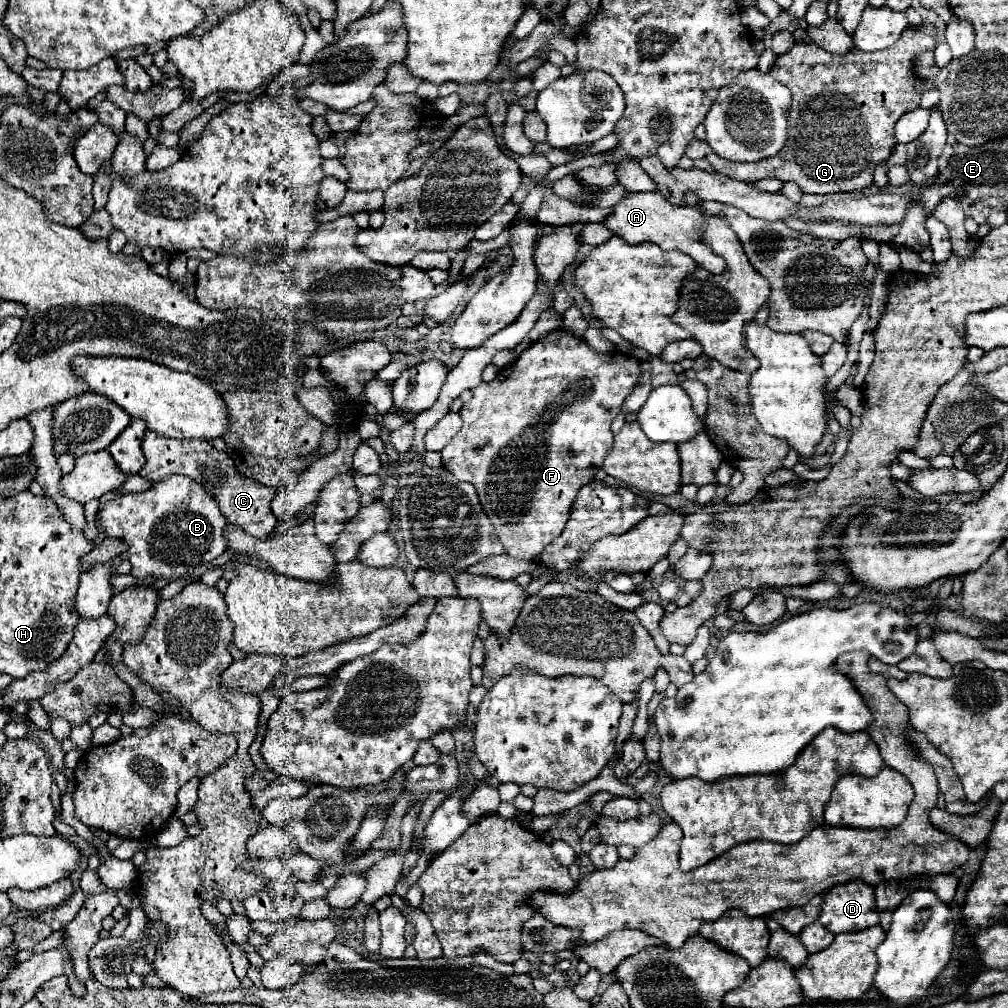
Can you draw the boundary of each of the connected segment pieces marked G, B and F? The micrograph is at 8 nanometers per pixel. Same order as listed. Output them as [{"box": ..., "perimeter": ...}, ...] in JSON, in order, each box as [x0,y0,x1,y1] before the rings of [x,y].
[{"box":[686,24,936,194],"perimeter":[[[932,24],[908,26],[896,40],[896,44],[875,52],[864,52],[854,48],[840,56],[822,50],[814,42],[796,42],[788,52],[776,56],[776,62],[772,66],[772,78],[778,80],[780,84],[786,84],[792,90],[792,106],[788,114],[788,142],[784,150],[774,158],[742,166],[716,156],[716,152],[712,152],[712,148],[708,148],[704,140],[694,138],[686,148],[686,156],[692,160],[704,158],[716,168],[716,172],[724,172],[726,176],[732,176],[734,180],[742,182],[756,182],[760,178],[778,178],[780,182],[796,182],[802,188],[802,192],[808,194],[860,192],[872,184],[874,168],[884,160],[888,160],[892,150],[896,148],[896,138],[894,138],[896,120],[904,112],[920,104],[922,98],[922,94],[918,92],[920,80],[912,72],[914,58],[920,56],[920,52],[934,48],[936,48],[936,28]]]},{"box":[98,474,226,580],"perimeter":[[[182,474],[166,476],[146,492],[126,494],[106,502],[98,518],[106,536],[118,536],[130,546],[128,560],[134,578],[154,574],[156,578],[178,580],[190,568],[210,562],[226,550],[226,540],[222,536],[226,518],[216,498]]]},{"box":[442,330,640,560],"perimeter":[[[554,330],[532,342],[510,366],[498,372],[494,382],[482,382],[472,390],[472,400],[460,410],[462,430],[444,446],[442,462],[456,480],[470,482],[476,488],[484,512],[494,518],[498,540],[508,556],[518,560],[538,558],[560,536],[578,490],[592,482],[602,468],[614,440],[610,424],[620,414],[626,396],[638,386],[640,366],[638,358],[620,352],[598,354],[582,338]]]}]

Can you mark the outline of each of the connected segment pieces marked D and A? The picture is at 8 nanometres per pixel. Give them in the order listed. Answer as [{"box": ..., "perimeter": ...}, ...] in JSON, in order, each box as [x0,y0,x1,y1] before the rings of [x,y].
[{"box":[818,880,878,934],"perimeter":[[[864,880],[836,884],[836,888],[826,892],[818,920],[832,934],[856,932],[876,926],[878,910],[874,902],[874,888],[864,884]]]},{"box":[604,192,724,274],"perimeter":[[[628,192],[618,204],[612,206],[612,214],[604,220],[604,226],[608,226],[616,236],[624,238],[628,244],[656,242],[664,250],[680,250],[692,256],[698,266],[704,266],[708,272],[716,274],[724,270],[724,260],[700,244],[700,236],[706,230],[704,218],[700,214],[702,212],[698,208],[668,204],[660,192]]]}]

